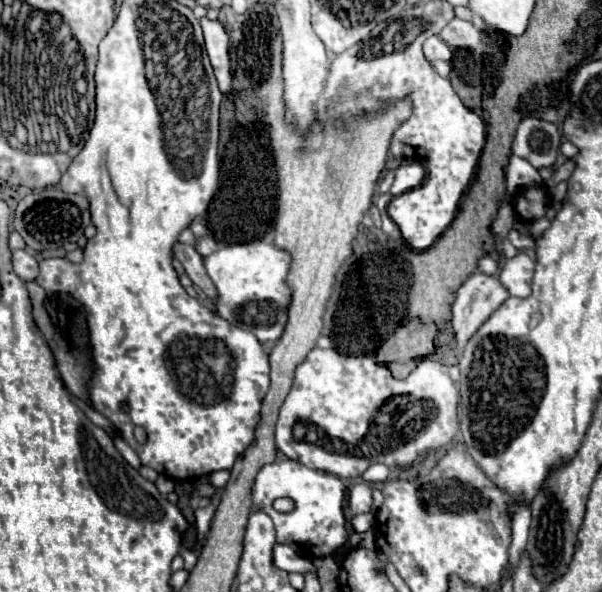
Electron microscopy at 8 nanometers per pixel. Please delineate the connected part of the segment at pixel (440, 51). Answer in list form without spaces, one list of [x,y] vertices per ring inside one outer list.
[[[439,36],[427,38],[425,44],[423,44],[423,52],[425,52],[427,60],[435,60],[435,58],[439,58],[439,60],[449,60],[449,58],[451,58],[447,44],[445,44]]]

